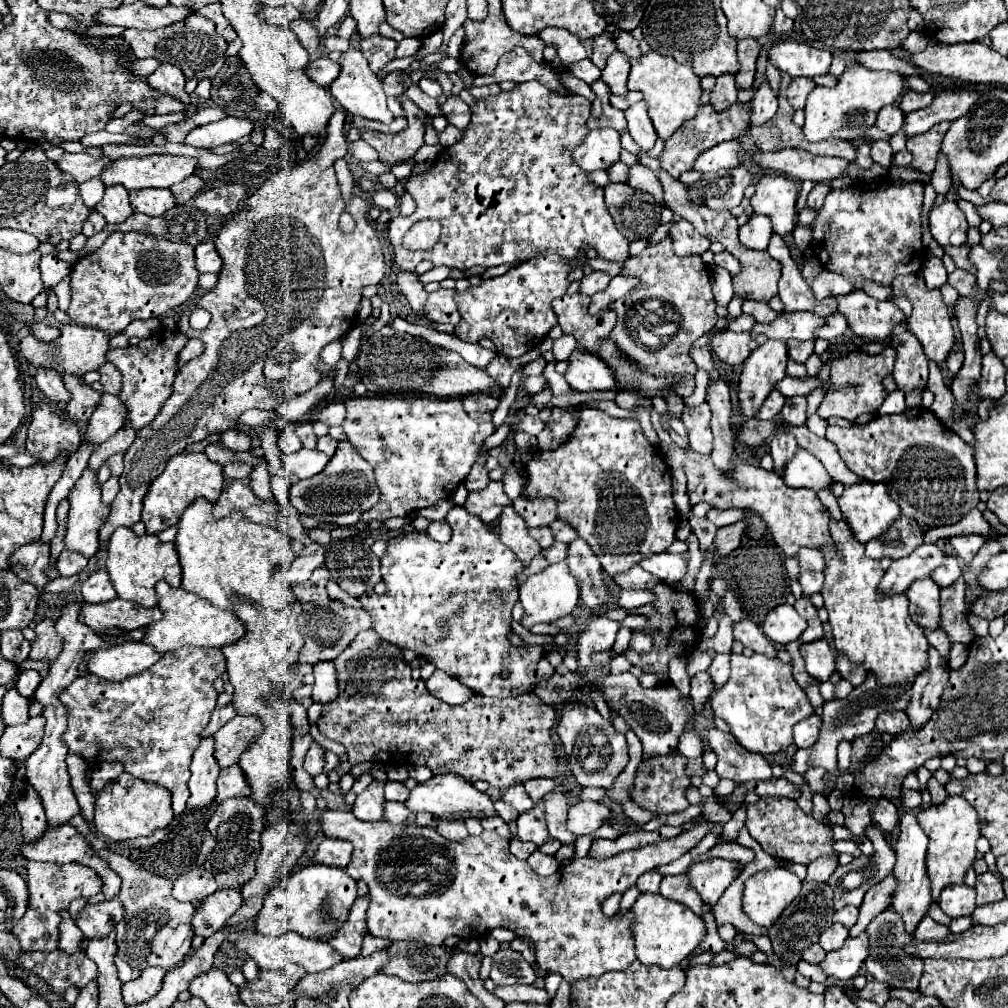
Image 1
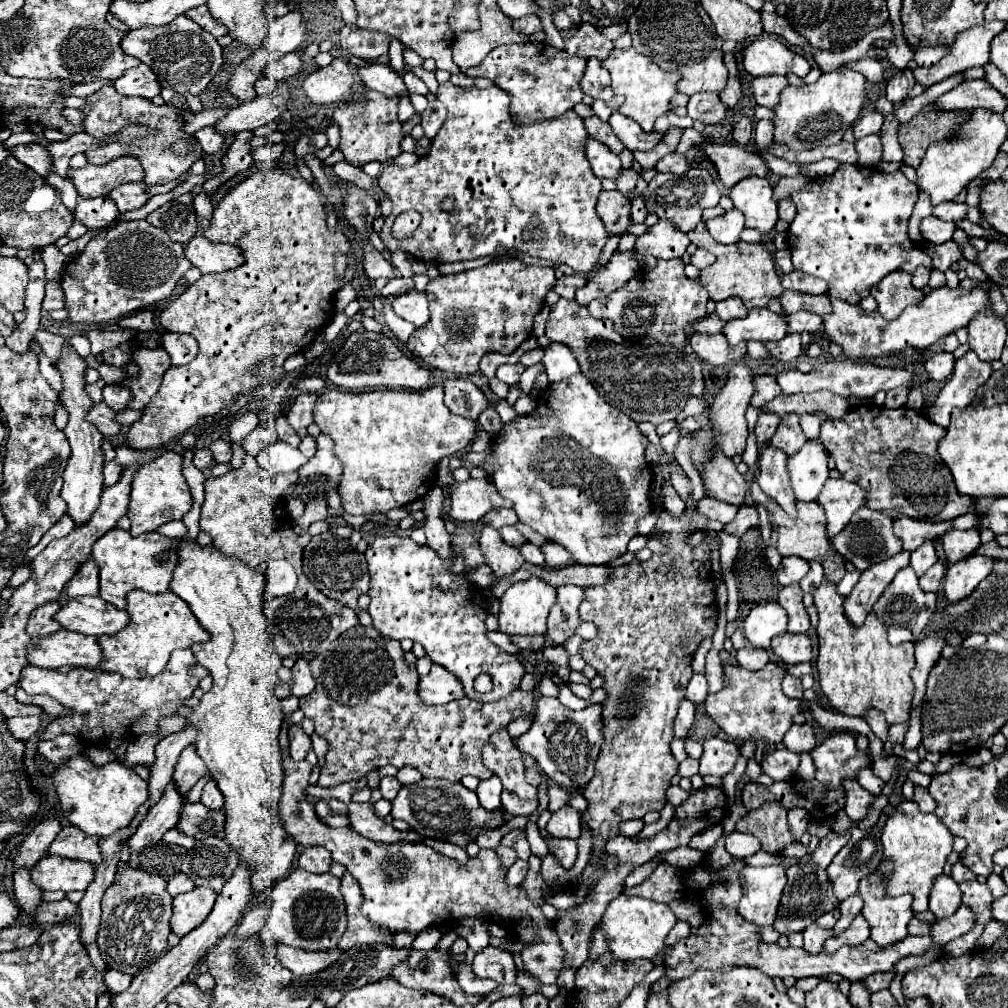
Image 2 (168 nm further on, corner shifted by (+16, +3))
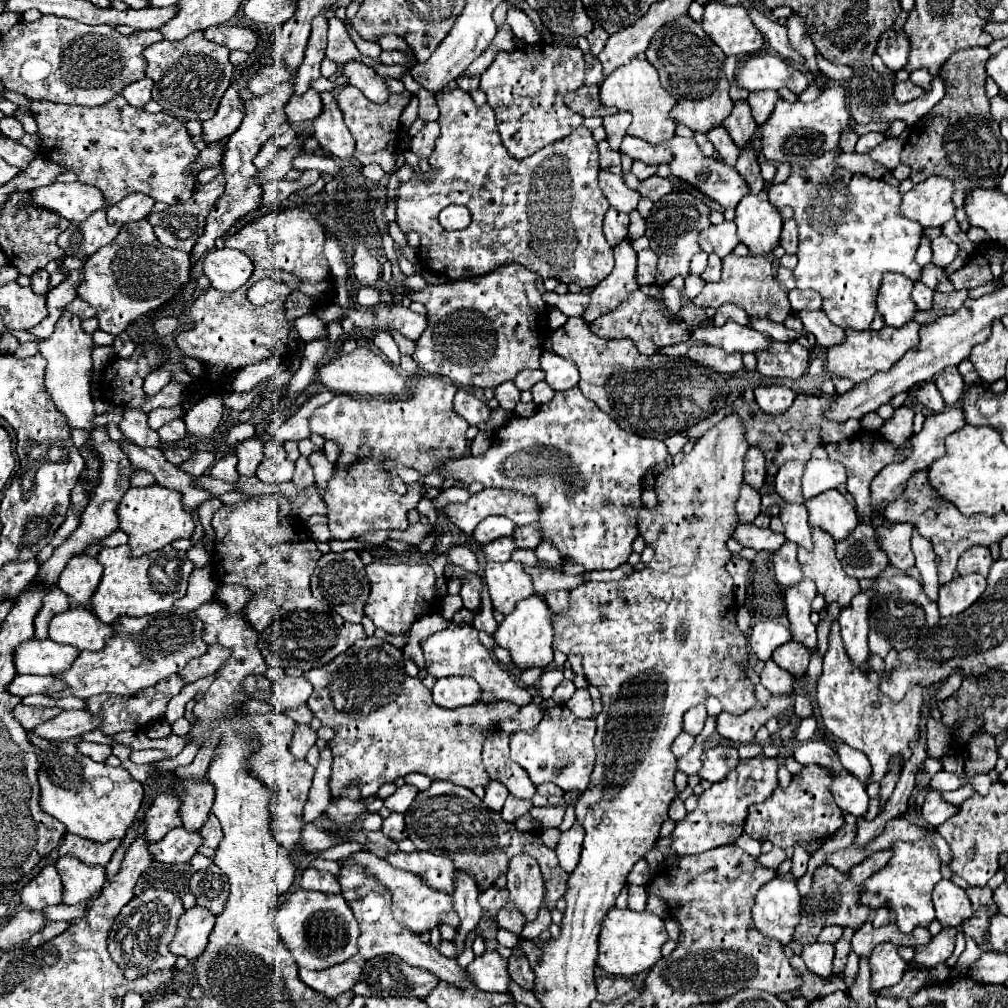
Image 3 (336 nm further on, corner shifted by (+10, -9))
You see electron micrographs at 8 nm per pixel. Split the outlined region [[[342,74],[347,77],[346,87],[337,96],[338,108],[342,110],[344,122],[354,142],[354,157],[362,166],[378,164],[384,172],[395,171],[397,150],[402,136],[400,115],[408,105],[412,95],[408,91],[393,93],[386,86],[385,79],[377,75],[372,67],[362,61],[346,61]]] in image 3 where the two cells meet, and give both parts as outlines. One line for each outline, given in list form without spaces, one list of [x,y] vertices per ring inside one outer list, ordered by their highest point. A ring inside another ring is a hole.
[[[346,61],[342,67],[342,74],[347,77],[347,84],[362,91],[367,99],[381,104],[390,95],[385,79],[377,75],[372,67],[367,67],[362,61]]]
[[[346,85],[340,89],[337,96],[338,108],[342,110],[344,122],[348,127],[354,142],[354,157],[360,161],[362,166],[378,164],[384,172],[395,171],[397,150],[402,136],[400,126],[400,115],[402,110],[408,105],[412,95],[408,91],[401,93],[390,92],[385,102],[381,104],[373,103],[367,99],[362,91]]]

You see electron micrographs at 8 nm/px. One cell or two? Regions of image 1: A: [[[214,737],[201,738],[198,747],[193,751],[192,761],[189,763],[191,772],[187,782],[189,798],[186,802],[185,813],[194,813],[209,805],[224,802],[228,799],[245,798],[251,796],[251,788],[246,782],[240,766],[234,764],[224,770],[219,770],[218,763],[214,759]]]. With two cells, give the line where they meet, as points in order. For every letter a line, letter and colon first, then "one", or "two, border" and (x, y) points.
A: two, border (221, 771), (216, 778), (215, 803)

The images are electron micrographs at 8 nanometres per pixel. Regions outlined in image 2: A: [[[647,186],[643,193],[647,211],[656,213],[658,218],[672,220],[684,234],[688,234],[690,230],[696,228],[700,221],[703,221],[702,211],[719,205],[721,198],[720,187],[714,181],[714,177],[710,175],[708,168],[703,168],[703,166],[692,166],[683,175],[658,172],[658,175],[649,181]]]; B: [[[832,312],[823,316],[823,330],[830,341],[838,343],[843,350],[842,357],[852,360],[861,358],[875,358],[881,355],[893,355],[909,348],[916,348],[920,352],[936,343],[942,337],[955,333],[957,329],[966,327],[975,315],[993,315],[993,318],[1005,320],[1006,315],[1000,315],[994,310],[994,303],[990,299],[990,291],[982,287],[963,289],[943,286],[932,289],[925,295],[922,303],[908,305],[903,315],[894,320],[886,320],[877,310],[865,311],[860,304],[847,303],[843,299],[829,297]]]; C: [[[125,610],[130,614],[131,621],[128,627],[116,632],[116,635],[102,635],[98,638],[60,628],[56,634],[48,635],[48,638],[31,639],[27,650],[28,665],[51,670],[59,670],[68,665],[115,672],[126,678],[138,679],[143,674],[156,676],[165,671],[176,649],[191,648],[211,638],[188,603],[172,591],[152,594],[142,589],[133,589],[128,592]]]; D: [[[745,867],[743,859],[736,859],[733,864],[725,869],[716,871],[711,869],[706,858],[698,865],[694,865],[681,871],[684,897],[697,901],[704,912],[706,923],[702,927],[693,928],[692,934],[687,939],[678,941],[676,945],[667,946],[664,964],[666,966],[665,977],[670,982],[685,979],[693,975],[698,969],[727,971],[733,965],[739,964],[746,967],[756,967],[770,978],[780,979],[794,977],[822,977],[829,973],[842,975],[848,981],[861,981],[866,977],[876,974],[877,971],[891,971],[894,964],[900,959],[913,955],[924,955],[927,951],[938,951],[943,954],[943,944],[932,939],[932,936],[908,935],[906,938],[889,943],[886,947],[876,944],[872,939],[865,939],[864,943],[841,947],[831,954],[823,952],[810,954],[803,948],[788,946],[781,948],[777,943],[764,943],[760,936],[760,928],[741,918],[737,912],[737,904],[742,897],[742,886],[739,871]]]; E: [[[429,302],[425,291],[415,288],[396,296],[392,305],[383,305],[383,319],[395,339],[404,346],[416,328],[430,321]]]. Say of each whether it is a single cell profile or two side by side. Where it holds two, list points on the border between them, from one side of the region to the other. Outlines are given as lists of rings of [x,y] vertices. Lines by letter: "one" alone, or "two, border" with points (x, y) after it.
A: one
B: one
C: two, border (98, 638), (97, 640), (103, 653), (103, 660), (99, 668)
D: one
E: two, border (391, 305), (392, 310), (396, 314), (417, 327)

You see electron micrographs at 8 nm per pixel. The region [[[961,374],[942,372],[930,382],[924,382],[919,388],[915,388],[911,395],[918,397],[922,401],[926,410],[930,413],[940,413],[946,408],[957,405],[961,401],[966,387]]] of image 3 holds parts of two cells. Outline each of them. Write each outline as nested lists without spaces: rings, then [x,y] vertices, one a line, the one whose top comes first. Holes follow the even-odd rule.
[[[942,372],[935,378],[938,391],[944,398],[947,408],[957,405],[961,401],[966,387],[961,374],[953,375],[952,373]]]
[[[930,380],[930,382],[924,382],[921,384],[919,388],[915,388],[915,390],[911,393],[912,397],[916,395],[920,401],[922,401],[922,405],[924,407],[928,407],[930,410],[926,410],[930,413],[940,413],[943,412],[946,408],[946,402],[940,391],[938,391],[938,386],[935,383],[935,380]]]

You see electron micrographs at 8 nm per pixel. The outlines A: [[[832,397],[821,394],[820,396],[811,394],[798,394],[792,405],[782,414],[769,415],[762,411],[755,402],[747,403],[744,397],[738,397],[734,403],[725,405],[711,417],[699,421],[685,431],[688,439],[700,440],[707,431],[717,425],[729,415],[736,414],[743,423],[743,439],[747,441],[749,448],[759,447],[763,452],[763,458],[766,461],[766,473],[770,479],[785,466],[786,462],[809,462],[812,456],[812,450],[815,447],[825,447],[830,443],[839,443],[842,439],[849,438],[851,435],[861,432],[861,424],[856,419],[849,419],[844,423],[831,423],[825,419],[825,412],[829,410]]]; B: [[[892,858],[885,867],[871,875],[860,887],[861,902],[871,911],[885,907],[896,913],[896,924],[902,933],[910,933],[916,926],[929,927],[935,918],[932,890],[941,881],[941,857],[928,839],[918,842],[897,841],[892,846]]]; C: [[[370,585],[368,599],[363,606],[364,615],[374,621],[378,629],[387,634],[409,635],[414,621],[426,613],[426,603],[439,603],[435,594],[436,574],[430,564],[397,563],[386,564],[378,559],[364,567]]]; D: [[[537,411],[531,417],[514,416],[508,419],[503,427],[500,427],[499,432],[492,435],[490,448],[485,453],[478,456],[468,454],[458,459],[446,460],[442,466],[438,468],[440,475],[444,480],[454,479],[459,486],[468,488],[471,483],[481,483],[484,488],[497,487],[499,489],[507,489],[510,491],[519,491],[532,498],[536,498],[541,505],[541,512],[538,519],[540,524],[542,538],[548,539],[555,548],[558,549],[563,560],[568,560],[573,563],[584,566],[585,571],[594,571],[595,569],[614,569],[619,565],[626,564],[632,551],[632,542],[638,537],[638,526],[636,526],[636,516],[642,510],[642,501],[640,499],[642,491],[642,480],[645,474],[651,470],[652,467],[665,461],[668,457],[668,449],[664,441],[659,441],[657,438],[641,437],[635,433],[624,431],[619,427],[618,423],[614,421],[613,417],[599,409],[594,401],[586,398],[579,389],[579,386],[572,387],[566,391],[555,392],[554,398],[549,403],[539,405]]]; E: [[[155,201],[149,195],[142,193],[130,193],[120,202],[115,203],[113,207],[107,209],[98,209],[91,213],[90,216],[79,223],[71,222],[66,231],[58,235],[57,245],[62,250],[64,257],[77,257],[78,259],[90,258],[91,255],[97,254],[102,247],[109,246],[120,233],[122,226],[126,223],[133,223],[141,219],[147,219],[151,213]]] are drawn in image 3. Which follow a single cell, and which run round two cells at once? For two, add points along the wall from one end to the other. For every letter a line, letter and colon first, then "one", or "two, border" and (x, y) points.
A: one
B: one
C: one
D: one
E: two, border (106, 209), (106, 220), (109, 223), (117, 222), (121, 226)

